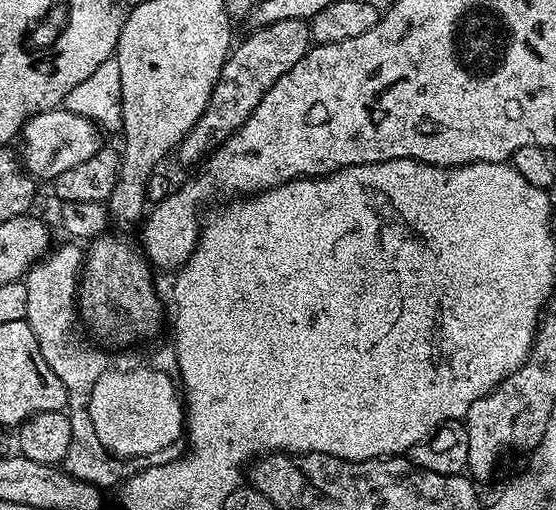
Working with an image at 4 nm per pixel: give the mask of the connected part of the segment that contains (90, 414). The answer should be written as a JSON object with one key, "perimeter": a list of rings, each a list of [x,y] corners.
{"perimeter":[[[58,245],[44,257],[40,257],[27,271],[25,280],[29,291],[29,311],[26,321],[33,335],[37,335],[37,343],[41,347],[41,355],[45,355],[45,363],[49,363],[49,367],[56,372],[57,379],[66,387],[65,409],[70,419],[72,438],[63,467],[79,481],[106,489],[149,466],[164,465],[165,462],[179,459],[185,447],[183,401],[174,376],[155,365],[149,356],[133,351],[135,349],[99,349],[85,344],[75,334],[77,294],[85,253],[75,245]]]}

